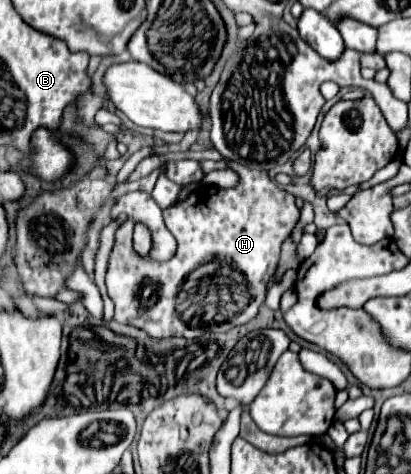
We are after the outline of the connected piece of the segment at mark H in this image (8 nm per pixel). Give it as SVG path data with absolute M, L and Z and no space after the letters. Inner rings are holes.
M231 163L231 169L241 177L241 183L237 187L219 189L215 185L201 185L181 203L163 209L165 225L177 239L177 253L173 255L173 259L165 263L153 263L135 257L135 251L131 247L113 247L107 271L107 291L115 303L115 321L145 329L151 337L195 339L205 331L229 331L231 327L243 325L257 315L257 309L265 297L265 285L278 267L281 245L299 221L299 207L295 205L295 195L277 187L267 177L267 171L247 169L245 165L235 163ZM223 263L233 271L233 285L225 283ZM203 265L207 265L207 269L203 269L203 273L195 273L197 277L193 279L193 289L187 291L189 275L193 275L193 271Z

